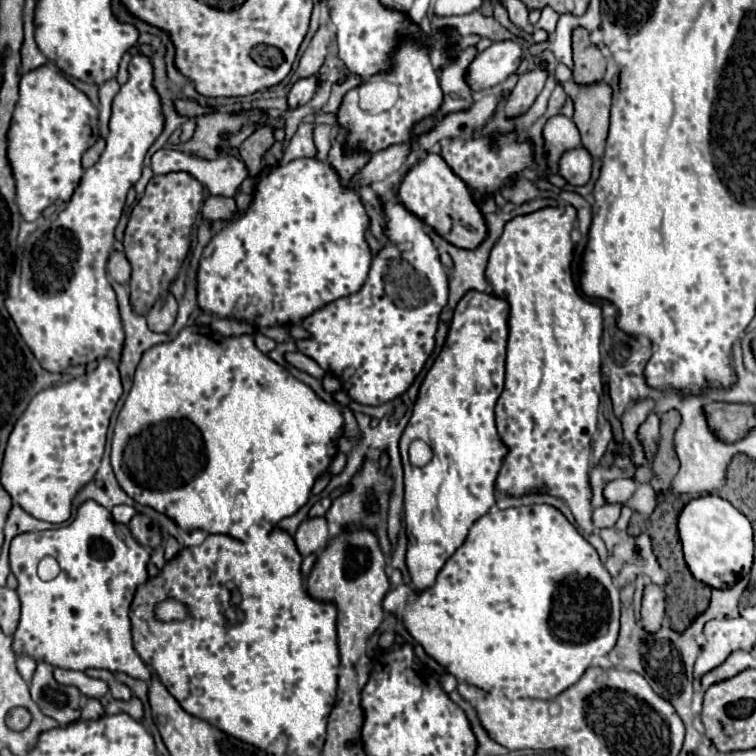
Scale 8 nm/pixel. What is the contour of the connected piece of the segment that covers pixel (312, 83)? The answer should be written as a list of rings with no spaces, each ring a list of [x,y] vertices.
[[[310,75],[310,77],[304,77],[300,81],[296,81],[288,93],[288,105],[294,109],[294,107],[300,107],[300,105],[306,105],[310,103],[310,99],[316,95],[318,91],[318,85],[320,85],[320,79],[318,75]]]

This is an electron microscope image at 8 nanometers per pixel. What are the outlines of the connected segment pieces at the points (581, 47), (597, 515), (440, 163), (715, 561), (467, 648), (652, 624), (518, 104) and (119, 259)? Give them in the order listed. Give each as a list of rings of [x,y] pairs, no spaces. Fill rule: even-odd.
[[[576,31],[572,73],[578,85],[592,85],[604,79],[606,59],[600,53],[600,49],[590,43],[590,35],[586,31]]]
[[[602,505],[598,509],[594,509],[592,513],[592,523],[596,529],[604,529],[604,527],[614,527],[616,521],[620,517],[620,505]]]
[[[428,153],[422,161],[414,163],[406,177],[402,177],[398,185],[398,199],[400,203],[412,211],[418,219],[422,219],[426,225],[430,225],[440,237],[444,237],[448,243],[462,247],[462,249],[474,249],[478,247],[486,237],[486,223],[484,217],[474,203],[468,187],[460,177],[452,173],[452,169],[446,165],[446,161],[436,155]]]
[[[718,495],[692,499],[680,513],[678,531],[692,575],[708,587],[730,589],[750,571],[754,561],[752,525],[736,507],[732,507]]]
[[[530,505],[530,507],[516,507],[516,509],[486,513],[470,527],[464,545],[446,561],[442,571],[438,573],[434,587],[422,593],[414,593],[410,587],[398,585],[392,591],[388,591],[382,606],[384,611],[390,611],[402,617],[410,635],[424,647],[424,651],[432,659],[436,659],[442,667],[446,667],[446,671],[452,673],[458,681],[476,685],[484,691],[498,689],[506,697],[554,699],[556,695],[572,687],[584,675],[584,671],[592,665],[594,657],[604,657],[614,649],[616,639],[618,639],[618,629],[620,629],[620,599],[618,599],[618,589],[614,587],[610,573],[602,565],[596,549],[580,535],[580,531],[558,509],[550,505]]]
[[[648,585],[644,591],[644,599],[642,599],[642,627],[644,627],[644,631],[654,635],[662,627],[664,615],[666,615],[664,593],[656,585]]]
[[[540,61],[538,67],[534,67],[530,73],[522,73],[518,79],[518,85],[512,89],[508,101],[506,101],[506,115],[514,117],[524,113],[534,99],[538,97],[538,93],[542,91],[546,77],[548,77],[548,63]]]
[[[118,251],[116,253],[110,253],[108,273],[110,273],[110,279],[114,279],[116,283],[128,283],[130,281],[132,269],[130,269],[130,263],[124,257],[124,253],[118,253]]]

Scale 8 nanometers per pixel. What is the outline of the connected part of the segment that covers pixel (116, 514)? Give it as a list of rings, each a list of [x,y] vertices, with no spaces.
[[[116,505],[116,507],[112,509],[112,517],[114,517],[118,523],[124,523],[124,525],[128,525],[134,515],[136,515],[134,507],[128,507],[128,505]]]

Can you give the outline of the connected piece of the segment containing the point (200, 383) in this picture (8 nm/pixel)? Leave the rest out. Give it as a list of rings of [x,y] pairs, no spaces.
[[[190,325],[190,327],[184,327],[176,339],[160,343],[142,355],[142,361],[134,375],[134,385],[128,393],[128,399],[124,401],[124,407],[122,407],[116,427],[114,427],[110,459],[112,459],[112,469],[116,473],[120,487],[140,505],[148,505],[154,511],[164,513],[168,519],[172,519],[184,531],[202,529],[206,533],[220,533],[220,535],[234,537],[238,541],[246,541],[248,533],[252,533],[252,531],[260,531],[260,533],[268,535],[282,519],[296,515],[308,503],[316,479],[328,469],[330,461],[338,453],[338,439],[342,433],[342,425],[344,425],[342,411],[336,405],[322,401],[308,385],[298,381],[288,369],[284,369],[278,363],[274,363],[272,359],[268,359],[254,345],[252,335],[224,337],[216,331],[212,331],[210,327]]]

